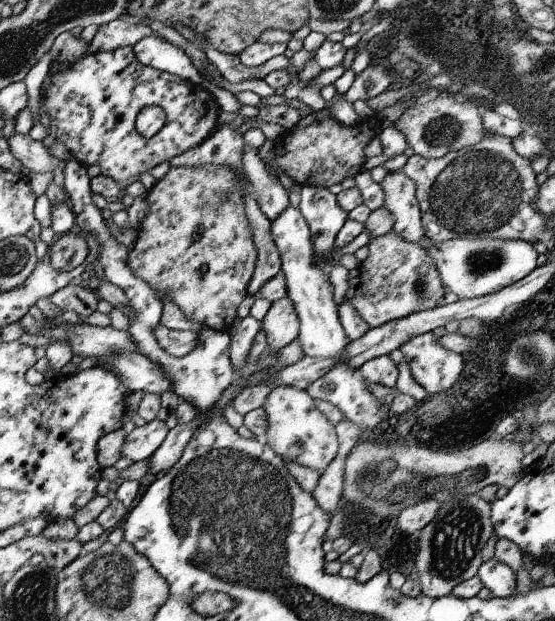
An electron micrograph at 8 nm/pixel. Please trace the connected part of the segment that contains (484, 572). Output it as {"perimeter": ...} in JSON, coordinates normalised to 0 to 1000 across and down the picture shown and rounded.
{"perimeter":[[[892,899],[870,905],[859,928],[885,952],[888,963],[915,963],[930,955],[930,921]]]}

